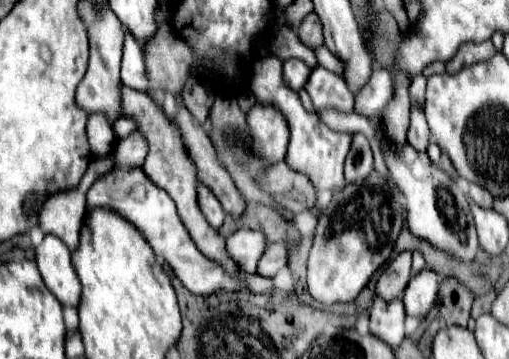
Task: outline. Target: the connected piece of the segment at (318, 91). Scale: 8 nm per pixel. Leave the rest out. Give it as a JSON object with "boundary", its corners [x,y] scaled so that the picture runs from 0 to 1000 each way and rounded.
{"boundary":[[[619,187],[599,248],[611,265],[611,281],[623,309],[642,298],[654,298],[662,309],[694,309],[694,265],[686,259],[674,214],[654,198]]]}

